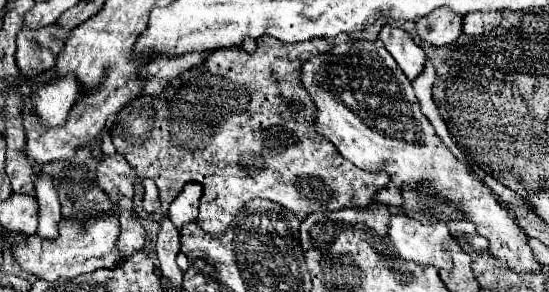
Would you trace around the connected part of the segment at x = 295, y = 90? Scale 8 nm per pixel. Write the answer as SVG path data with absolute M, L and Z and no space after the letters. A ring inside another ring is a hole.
M258 38L258 48L254 52L246 52L244 48L216 50L202 64L176 76L160 96L140 96L128 102L116 114L114 126L110 130L112 142L136 170L138 182L142 182L142 178L152 178L160 194L160 210L148 214L140 204L142 188L136 188L136 214L140 218L158 222L168 212L170 202L182 192L184 182L198 182L204 186L198 226L208 234L224 234L242 204L252 198L270 198L300 218L306 218L312 212L368 206L374 194L384 184L388 184L388 174L374 174L352 166L352 162L340 156L332 142L314 132L316 108L310 100L310 94L300 84L300 66L310 56L324 54L330 48L330 42L324 38L302 44L276 42L276 38ZM272 84L278 86L280 98L242 98L242 94L250 94L252 90L258 92Z

